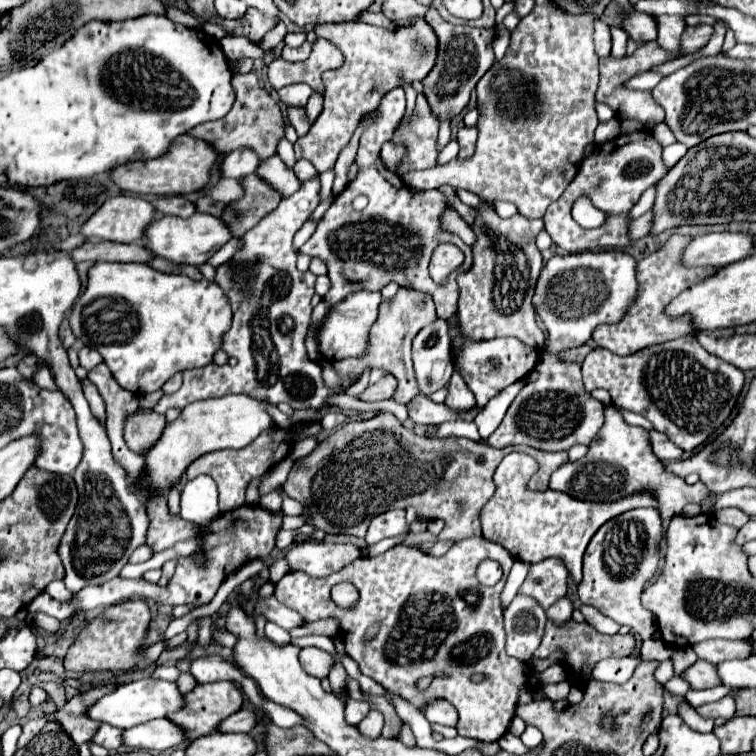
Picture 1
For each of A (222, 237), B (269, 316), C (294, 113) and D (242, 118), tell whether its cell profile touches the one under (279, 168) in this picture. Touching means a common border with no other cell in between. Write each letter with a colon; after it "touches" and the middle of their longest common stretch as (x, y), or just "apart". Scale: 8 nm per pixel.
A: apart
B: touches (294, 192)
C: apart
D: touches (269, 157)

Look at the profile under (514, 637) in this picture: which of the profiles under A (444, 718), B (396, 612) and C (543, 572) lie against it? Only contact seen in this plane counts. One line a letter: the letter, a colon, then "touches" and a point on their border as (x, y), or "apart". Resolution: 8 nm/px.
A: apart
B: touches (505, 641)
C: touches (533, 598)

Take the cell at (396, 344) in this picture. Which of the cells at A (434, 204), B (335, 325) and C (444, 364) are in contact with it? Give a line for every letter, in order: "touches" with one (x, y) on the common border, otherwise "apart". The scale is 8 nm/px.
A: touches (427, 294)
B: touches (368, 340)
C: touches (411, 355)

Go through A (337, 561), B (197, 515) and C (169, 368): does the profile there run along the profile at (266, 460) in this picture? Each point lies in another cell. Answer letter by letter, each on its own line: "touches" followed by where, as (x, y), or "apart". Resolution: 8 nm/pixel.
A: apart
B: touches (215, 484)
C: apart

